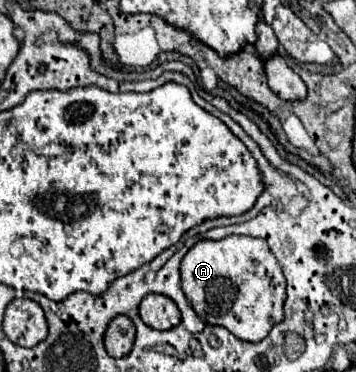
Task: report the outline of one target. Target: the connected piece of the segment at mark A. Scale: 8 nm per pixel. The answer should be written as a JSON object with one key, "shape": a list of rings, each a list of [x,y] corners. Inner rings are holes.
{"shape":[[[226,236],[222,240],[200,240],[196,242],[182,260],[182,290],[192,302],[196,314],[206,324],[216,324],[228,328],[236,338],[246,342],[260,342],[268,336],[270,328],[284,320],[284,300],[286,300],[286,278],[262,238],[252,236]]]}

